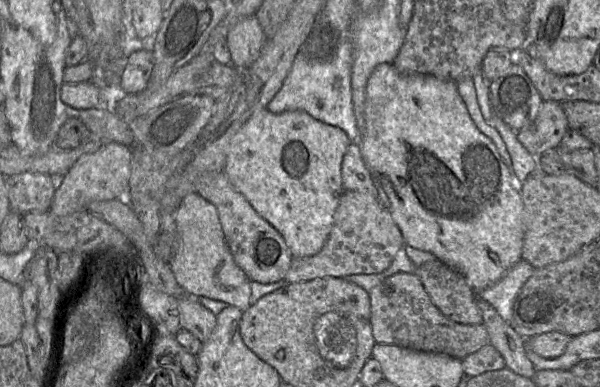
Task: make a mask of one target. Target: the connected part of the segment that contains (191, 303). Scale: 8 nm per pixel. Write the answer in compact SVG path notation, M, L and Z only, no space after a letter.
M183 295L177 299L181 328L192 333L201 343L206 342L216 326L216 316L196 296Z

